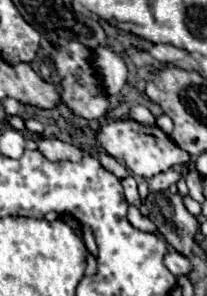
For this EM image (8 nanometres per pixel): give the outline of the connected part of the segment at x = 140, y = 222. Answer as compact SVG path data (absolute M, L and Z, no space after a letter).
M128 207L128 221L130 221L136 229L140 229L140 231L148 231L148 233L156 233L156 231L158 231L156 225L154 225L152 221L148 221L146 217L142 217L136 207Z

